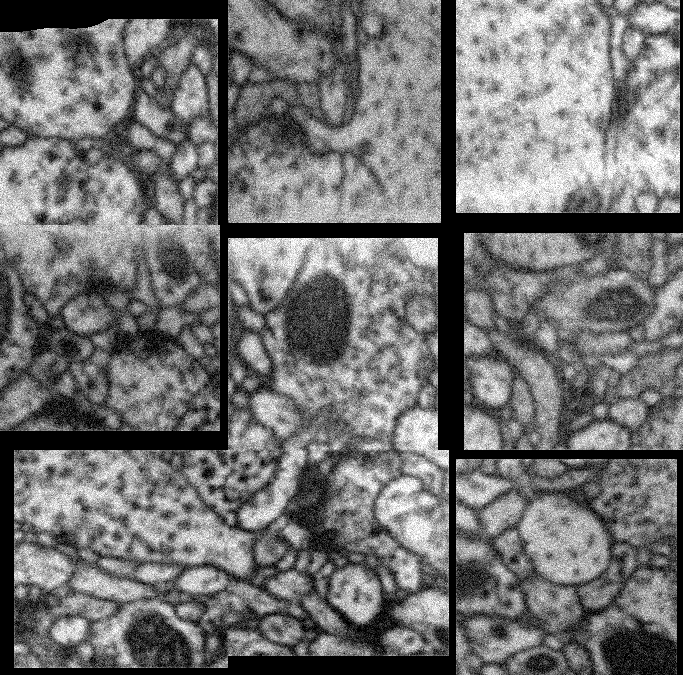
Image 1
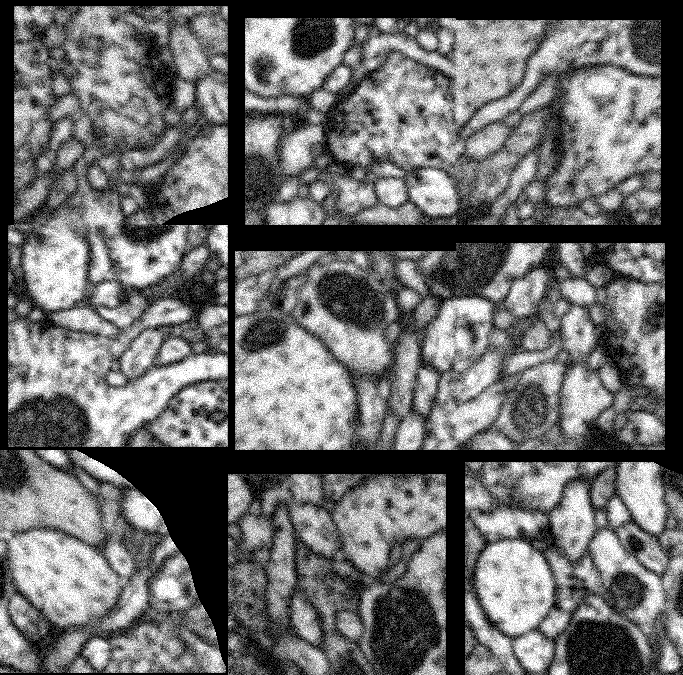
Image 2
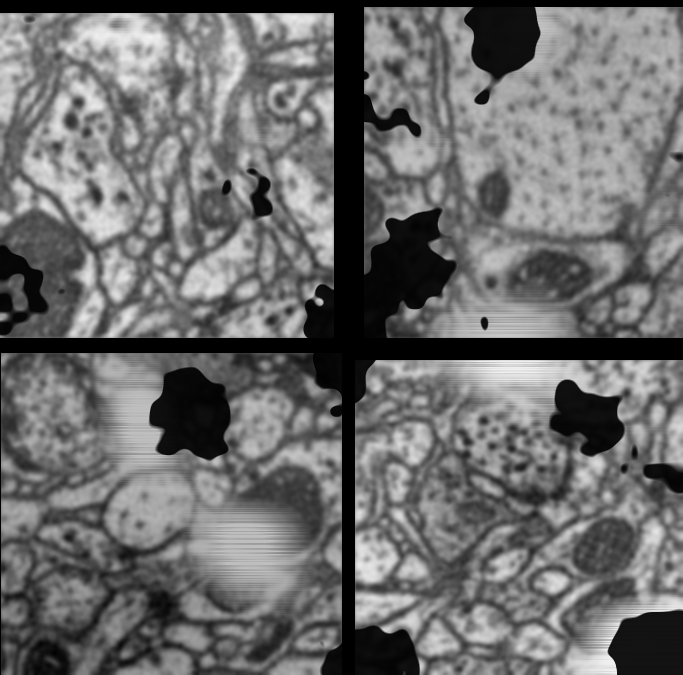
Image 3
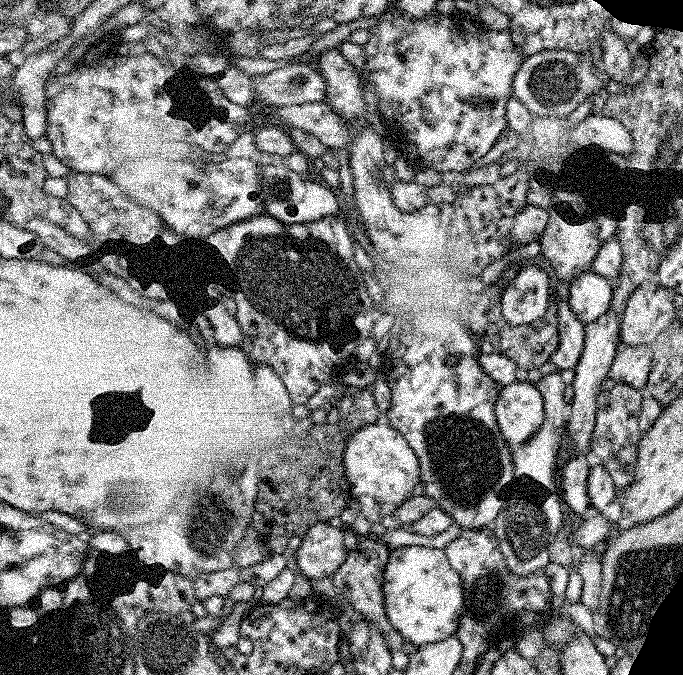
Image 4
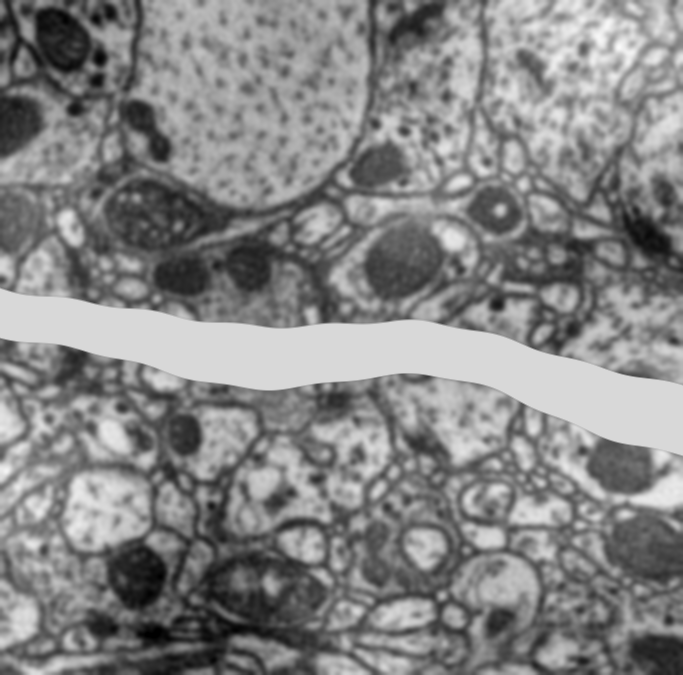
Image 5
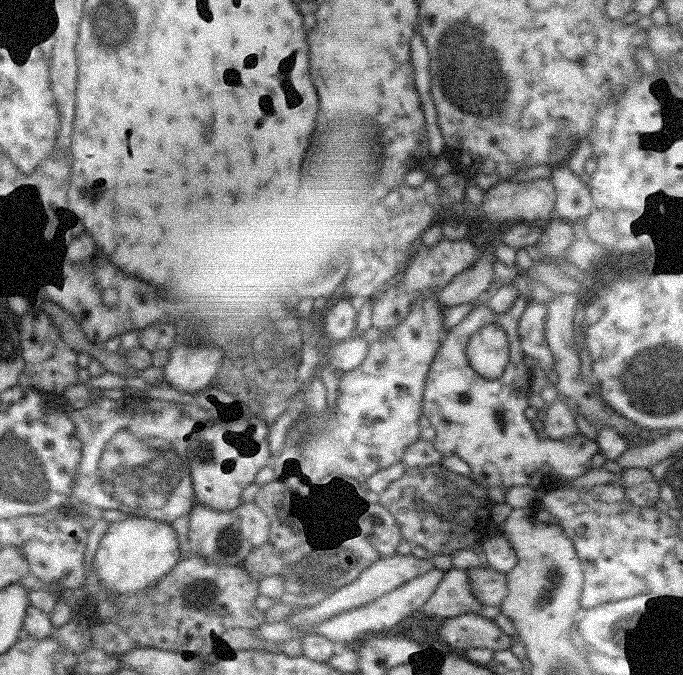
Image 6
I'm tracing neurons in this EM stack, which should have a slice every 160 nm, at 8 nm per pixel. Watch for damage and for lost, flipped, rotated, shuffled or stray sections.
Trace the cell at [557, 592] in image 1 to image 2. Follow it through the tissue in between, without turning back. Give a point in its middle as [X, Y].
[573, 519]

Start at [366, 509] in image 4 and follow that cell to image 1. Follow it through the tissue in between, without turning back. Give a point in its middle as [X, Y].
[470, 439]

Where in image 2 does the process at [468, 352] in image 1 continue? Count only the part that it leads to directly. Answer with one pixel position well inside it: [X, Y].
[424, 392]

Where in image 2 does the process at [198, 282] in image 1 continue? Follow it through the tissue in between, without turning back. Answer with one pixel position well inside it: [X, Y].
[527, 410]

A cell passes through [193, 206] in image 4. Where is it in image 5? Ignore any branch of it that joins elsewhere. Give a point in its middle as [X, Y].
[480, 157]

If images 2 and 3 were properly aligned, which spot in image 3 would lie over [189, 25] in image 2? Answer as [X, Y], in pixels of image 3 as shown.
[660, 555]

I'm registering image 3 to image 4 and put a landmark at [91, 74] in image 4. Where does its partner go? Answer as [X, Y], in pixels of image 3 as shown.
[161, 17]

